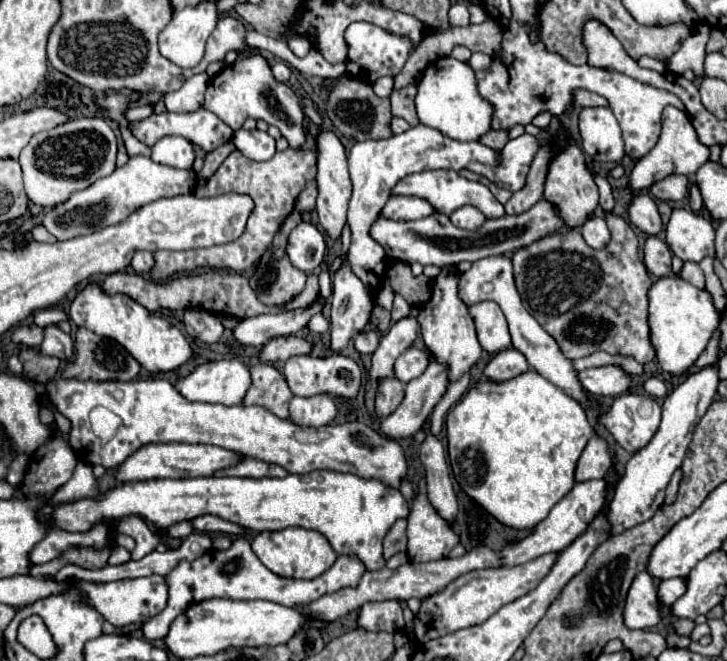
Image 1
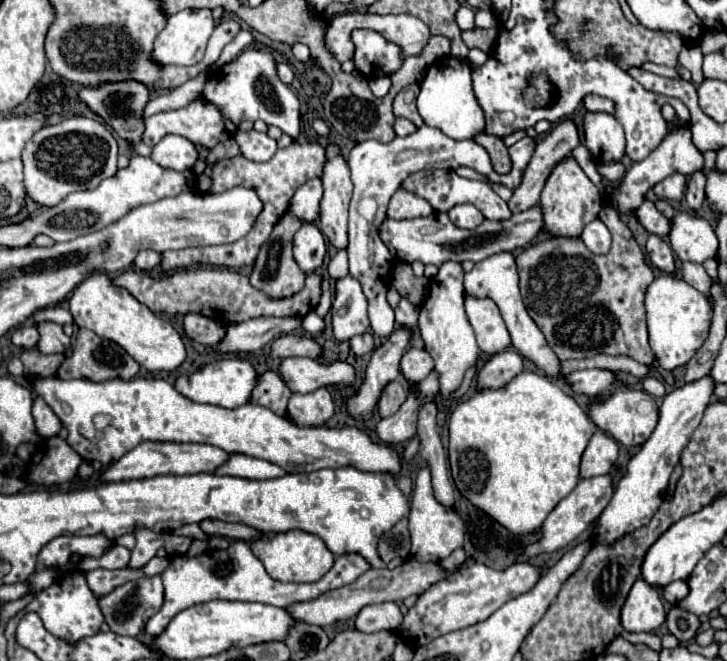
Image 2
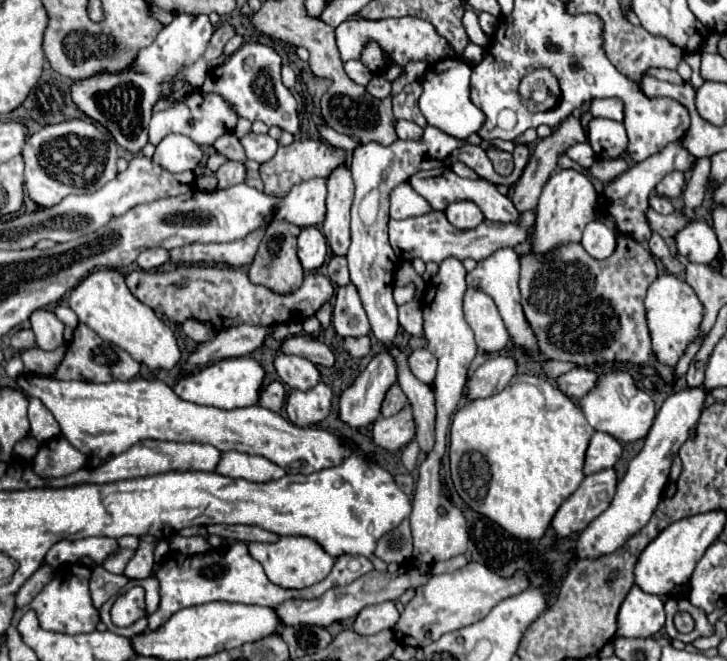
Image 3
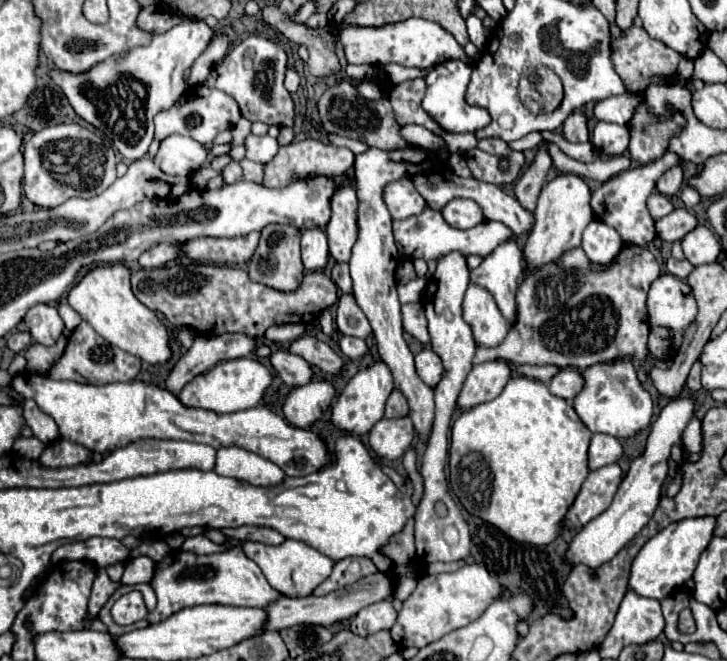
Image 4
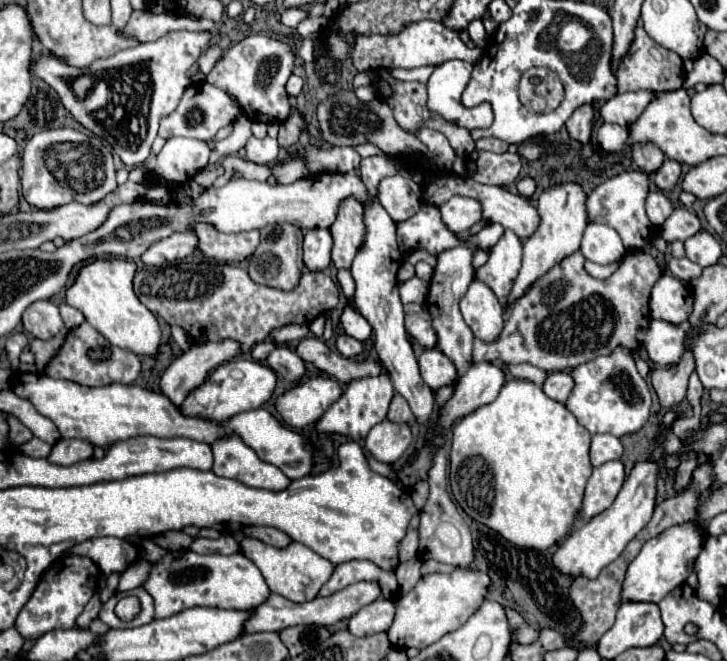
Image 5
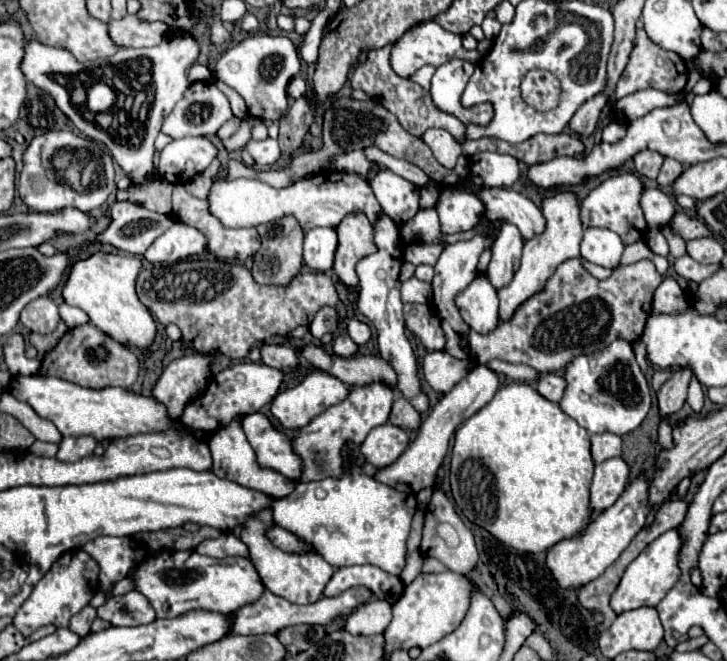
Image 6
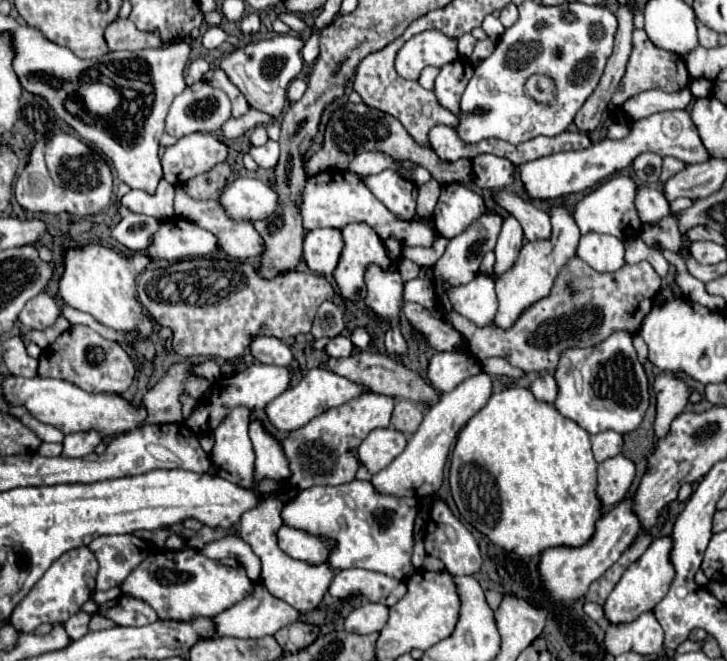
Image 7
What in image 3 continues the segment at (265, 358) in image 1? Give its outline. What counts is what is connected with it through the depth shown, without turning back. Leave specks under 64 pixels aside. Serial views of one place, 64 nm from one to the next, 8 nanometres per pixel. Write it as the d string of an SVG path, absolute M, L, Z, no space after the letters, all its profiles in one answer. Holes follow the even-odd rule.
M310 334L288 336L286 340L280 342L280 350L282 350L282 354L296 354L296 356L302 356L302 358L314 362L314 364L322 364L322 366L334 364L332 350Z

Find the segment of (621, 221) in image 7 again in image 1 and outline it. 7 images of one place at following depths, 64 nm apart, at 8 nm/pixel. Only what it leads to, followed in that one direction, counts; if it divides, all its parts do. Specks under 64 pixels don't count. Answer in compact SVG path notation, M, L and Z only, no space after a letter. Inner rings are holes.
M666 106L664 108L664 120L662 120L662 134L656 142L656 146L636 162L632 174L630 174L630 186L632 190L646 190L650 188L654 182L666 178L668 174L672 174L674 170L684 174L684 176L694 176L696 170L710 158L710 148L704 146L698 140L698 134L690 122L688 112L678 110L674 106Z

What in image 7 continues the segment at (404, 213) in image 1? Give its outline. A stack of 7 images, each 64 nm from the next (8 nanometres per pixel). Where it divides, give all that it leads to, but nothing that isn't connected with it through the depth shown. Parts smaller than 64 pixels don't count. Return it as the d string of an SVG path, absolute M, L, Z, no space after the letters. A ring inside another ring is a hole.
M382 170L380 174L364 178L370 192L398 218L412 220L416 216L416 184L404 180L394 170Z

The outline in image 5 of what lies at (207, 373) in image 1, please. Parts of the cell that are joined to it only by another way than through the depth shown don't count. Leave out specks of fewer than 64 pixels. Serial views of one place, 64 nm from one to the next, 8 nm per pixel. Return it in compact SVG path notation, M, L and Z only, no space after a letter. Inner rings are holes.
M236 358L212 370L206 376L206 380L186 396L180 408L182 414L186 416L204 416L216 422L224 422L240 412L260 408L272 396L274 386L276 386L276 374L272 368L262 366L252 358Z

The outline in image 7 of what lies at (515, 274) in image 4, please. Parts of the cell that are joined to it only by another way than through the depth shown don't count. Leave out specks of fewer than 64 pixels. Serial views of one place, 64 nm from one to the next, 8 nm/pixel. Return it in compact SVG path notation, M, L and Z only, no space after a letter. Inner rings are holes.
M512 216L504 218L504 224L502 224L502 230L500 230L496 248L494 248L494 254L496 254L494 276L500 276L514 266L522 244L524 244L522 226Z

